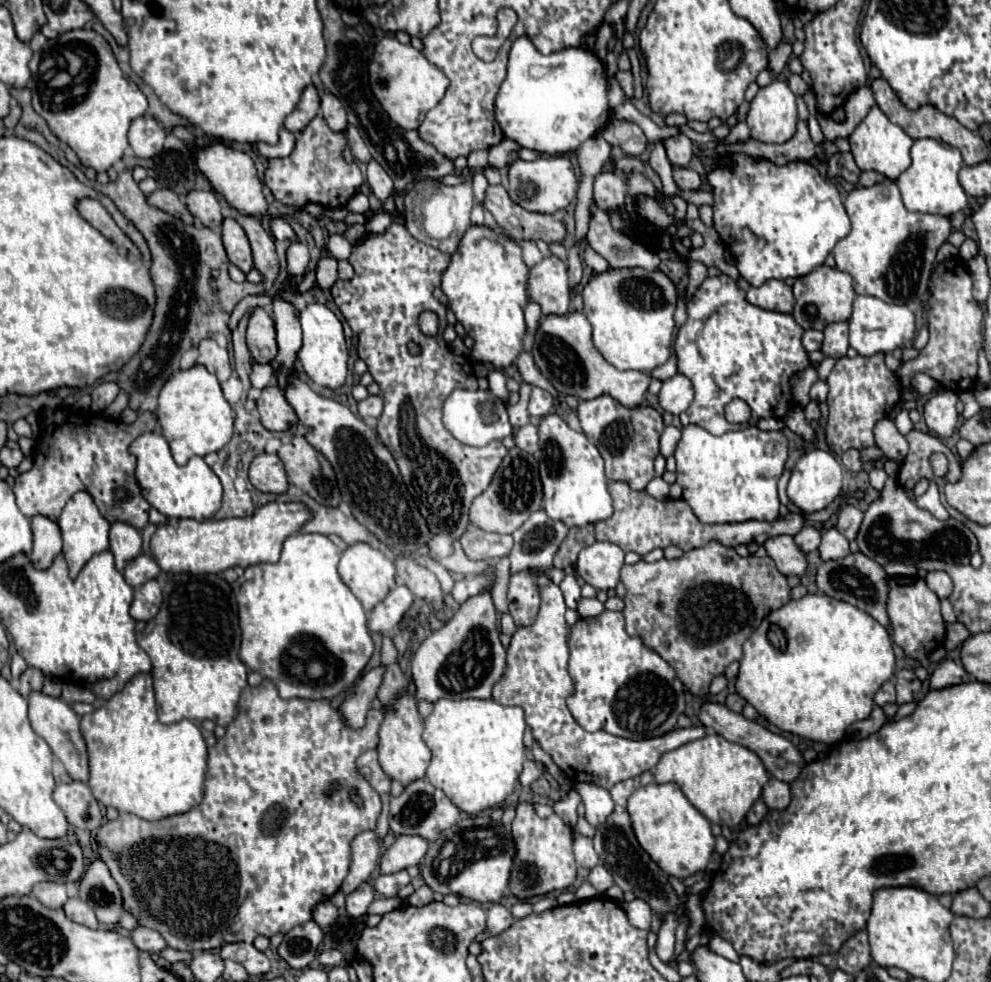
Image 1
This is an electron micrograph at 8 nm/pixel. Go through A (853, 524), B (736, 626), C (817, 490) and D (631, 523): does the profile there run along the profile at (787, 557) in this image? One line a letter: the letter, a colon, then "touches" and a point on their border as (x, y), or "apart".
A: apart
B: touches (776, 566)
C: apart
D: touches (778, 535)

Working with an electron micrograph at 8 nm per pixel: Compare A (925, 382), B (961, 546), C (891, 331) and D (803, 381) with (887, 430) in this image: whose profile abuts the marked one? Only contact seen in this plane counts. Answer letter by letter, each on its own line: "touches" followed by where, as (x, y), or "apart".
A: apart
B: touches (888, 459)
C: apart
D: apart

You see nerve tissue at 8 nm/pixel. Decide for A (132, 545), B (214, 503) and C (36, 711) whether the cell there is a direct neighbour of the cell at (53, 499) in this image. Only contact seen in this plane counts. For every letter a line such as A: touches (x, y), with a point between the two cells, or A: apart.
A: touches (127, 523)
B: touches (135, 466)
C: apart

